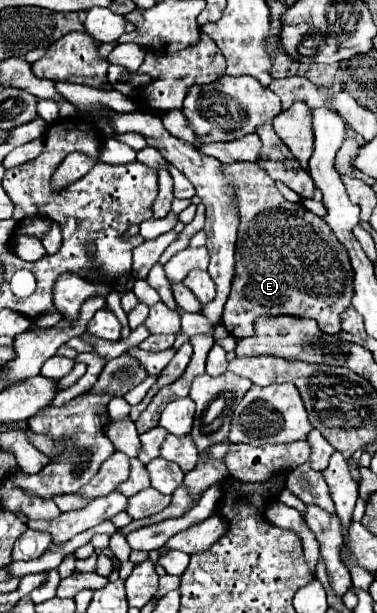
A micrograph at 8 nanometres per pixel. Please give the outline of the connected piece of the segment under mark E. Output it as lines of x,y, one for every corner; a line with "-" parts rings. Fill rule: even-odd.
237,162
223,168
223,174
231,178
239,196
239,236
235,250
235,278
231,284
231,294
227,298
221,322
227,332
235,338
253,336
255,320
259,316
297,316
297,318
313,318
319,322
321,332
337,334
341,330
339,314
347,310
353,298
353,270
349,264
347,250
335,238
333,230
327,222
301,204
287,202
281,192
275,188
271,176
253,162

